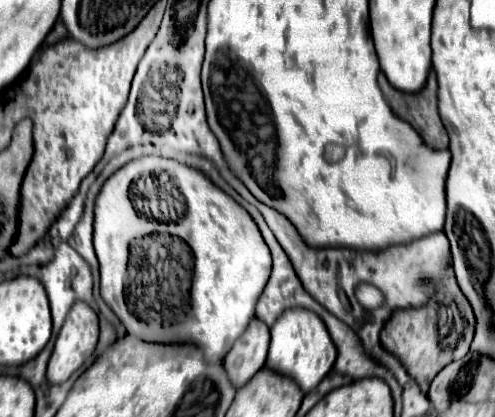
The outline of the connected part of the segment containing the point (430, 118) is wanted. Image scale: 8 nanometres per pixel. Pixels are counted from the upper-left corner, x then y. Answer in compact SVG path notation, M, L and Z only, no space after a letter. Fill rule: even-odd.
M379 74L379 86L389 100L391 108L399 104L399 112L403 112L403 120L409 124L415 124L415 130L423 140L427 140L433 148L447 148L449 136L443 128L443 122L439 118L437 108L431 108L431 100L437 100L437 92L431 92L431 88L423 88L419 94L403 94L395 90L385 74Z

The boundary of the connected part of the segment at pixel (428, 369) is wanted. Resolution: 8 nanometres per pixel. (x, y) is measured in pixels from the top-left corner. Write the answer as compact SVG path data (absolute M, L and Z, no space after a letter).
M453 276L445 284L437 284L437 292L425 308L393 312L393 316L381 330L381 344L387 352L401 360L407 374L419 384L421 392L427 392L431 380L443 366L451 364L453 360L461 360L469 352L473 330L475 330L473 310L465 296L461 294Z

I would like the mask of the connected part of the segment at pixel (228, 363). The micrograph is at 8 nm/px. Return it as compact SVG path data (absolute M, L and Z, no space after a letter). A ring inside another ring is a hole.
M257 318L251 320L249 328L235 342L231 352L223 358L223 370L231 384L239 390L255 372L261 370L269 348L269 328Z

